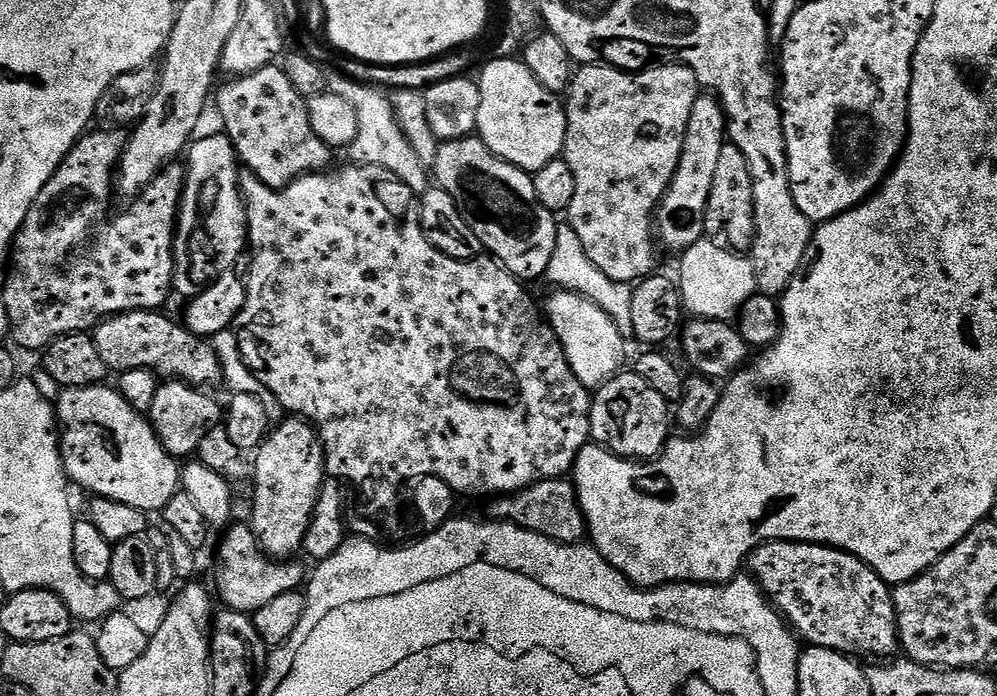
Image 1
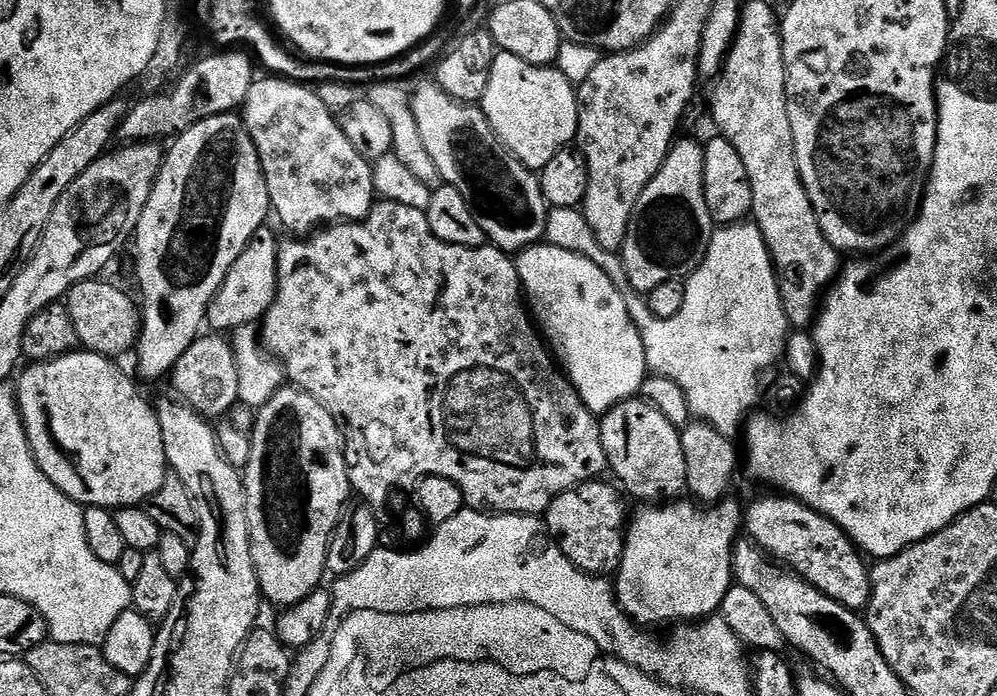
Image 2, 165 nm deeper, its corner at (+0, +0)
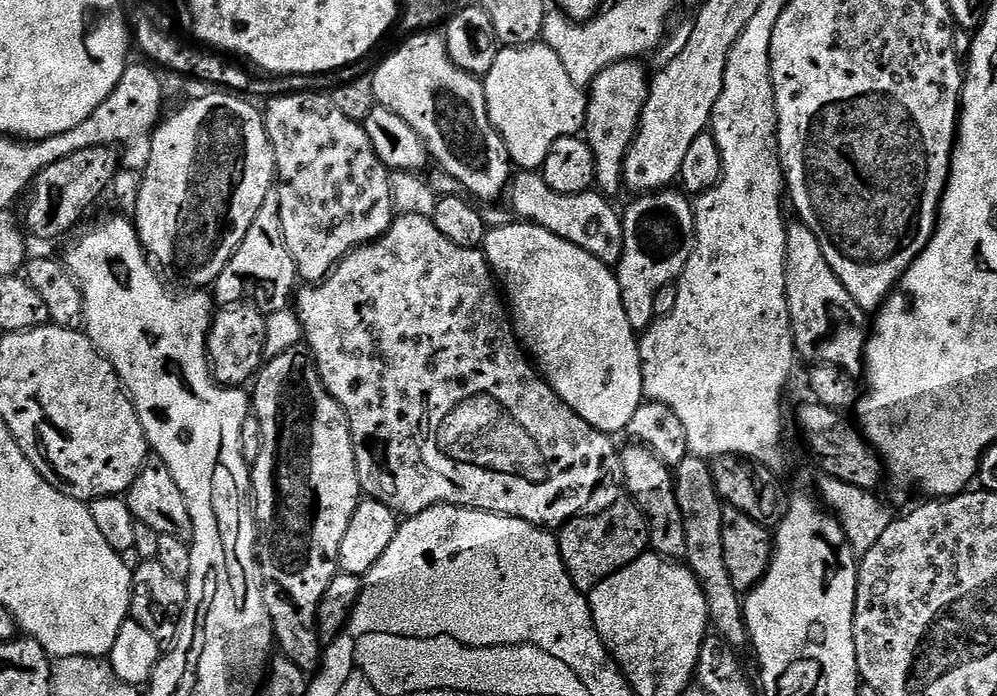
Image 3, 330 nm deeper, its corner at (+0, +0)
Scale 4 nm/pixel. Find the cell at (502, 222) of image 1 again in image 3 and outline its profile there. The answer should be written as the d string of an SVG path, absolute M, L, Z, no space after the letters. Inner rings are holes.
M429 30L407 37L408 41L397 52L392 52L376 68L370 79L370 87L375 103L381 108L390 110L402 118L422 138L428 155L439 171L450 178L456 178L464 187L469 197L477 196L480 200L496 200L507 193L510 181L514 176L514 165L506 150L506 142L500 132L490 122L490 114L486 106L486 94L481 77L472 76L466 70L454 66L450 54L446 50L443 35Z

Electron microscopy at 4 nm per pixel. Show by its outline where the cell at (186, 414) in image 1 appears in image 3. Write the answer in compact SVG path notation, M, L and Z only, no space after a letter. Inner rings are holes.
M247 302L225 307L213 315L208 331L208 363L217 384L238 388L247 385L247 380L249 383L259 373L265 359L267 320L265 313Z

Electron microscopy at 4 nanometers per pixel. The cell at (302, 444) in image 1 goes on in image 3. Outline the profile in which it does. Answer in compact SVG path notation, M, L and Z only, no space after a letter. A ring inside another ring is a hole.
M294 347L278 354L277 357L269 359L255 377L255 384L256 389L251 389L250 392L250 404L260 423L262 450L258 450L258 458L250 468L252 482L250 496L254 501L254 522L259 534L258 575L262 581L264 609L267 610L272 623L274 644L279 655L290 658L290 662L294 662L294 666L305 670L316 670L322 664L322 641L320 635L316 633L318 606L322 602L322 594L326 594L326 586L330 586L330 582L338 575L338 546L342 544L342 537L346 534L346 526L350 526L350 518L362 499L360 479L356 469L356 447L352 444L352 431L348 425L348 416L342 410L342 406L338 406L336 399L324 389L324 383L320 381L320 375L316 369L316 362L307 351Z

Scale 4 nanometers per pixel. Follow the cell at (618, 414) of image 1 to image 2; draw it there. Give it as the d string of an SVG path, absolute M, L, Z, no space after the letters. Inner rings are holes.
M643 398L624 400L620 404L615 404L609 412L603 413L600 420L600 437L608 459L608 468L617 476L615 479L618 481L619 487L625 493L628 491L634 499L645 500L643 503L648 506L660 506L665 502L675 501L679 497L676 495L680 491L683 493L688 487L686 454L682 454L680 433L681 429L673 426L660 410Z

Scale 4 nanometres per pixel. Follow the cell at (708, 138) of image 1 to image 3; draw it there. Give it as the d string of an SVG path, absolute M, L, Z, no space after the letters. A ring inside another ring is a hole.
M661 190L646 192L635 197L636 200L628 209L623 209L624 245L619 264L615 265L616 281L622 294L622 306L626 310L626 318L630 318L630 326L636 333L645 332L652 321L657 319L654 314L654 294L662 290L662 286L676 284L684 272L686 262L694 259L696 251L696 209L693 201L680 190Z

